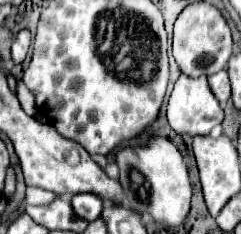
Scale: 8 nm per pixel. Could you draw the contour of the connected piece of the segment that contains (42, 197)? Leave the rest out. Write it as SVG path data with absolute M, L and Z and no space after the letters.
M28 186L26 189L25 202L27 205L46 205L52 202L55 197L53 192Z

